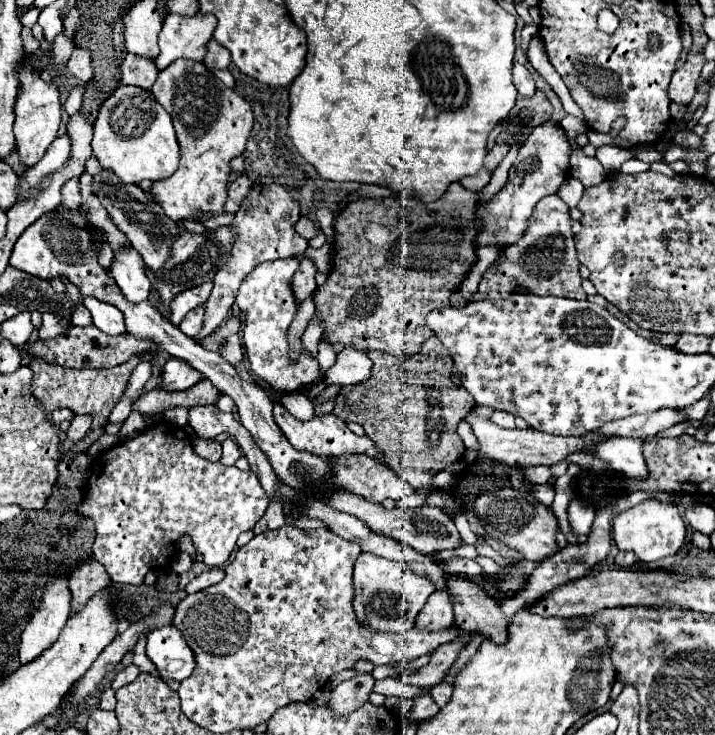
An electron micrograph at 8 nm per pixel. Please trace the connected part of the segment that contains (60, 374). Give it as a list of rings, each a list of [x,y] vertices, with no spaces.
[[[40,357],[32,359],[32,363],[30,363],[30,369],[34,373],[32,375],[32,395],[44,405],[46,411],[70,409],[76,415],[92,415],[92,419],[94,419],[86,437],[68,451],[70,457],[84,453],[104,433],[110,411],[122,397],[122,393],[126,389],[126,381],[128,381],[130,373],[134,371],[134,367],[138,365],[138,361],[140,361],[138,357],[132,357],[116,369],[68,369],[68,367],[52,365]]]

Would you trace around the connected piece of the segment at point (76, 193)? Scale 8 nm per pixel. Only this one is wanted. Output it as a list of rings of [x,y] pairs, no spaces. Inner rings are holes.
[[[78,179],[66,181],[68,185],[62,187],[62,207],[64,209],[78,209],[80,203],[80,189],[78,189]]]

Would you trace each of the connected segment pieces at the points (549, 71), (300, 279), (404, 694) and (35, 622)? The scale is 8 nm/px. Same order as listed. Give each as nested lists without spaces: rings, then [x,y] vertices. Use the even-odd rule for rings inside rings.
[[[531,40],[527,56],[534,69],[545,79],[551,89],[556,93],[567,114],[584,118],[582,110],[572,99],[560,75],[549,62],[542,40]]]
[[[302,259],[300,269],[292,277],[292,291],[296,293],[296,301],[302,303],[304,299],[308,299],[316,291],[316,281],[314,281],[316,271],[318,269],[310,259]]]
[[[388,677],[388,679],[374,683],[374,693],[382,693],[386,697],[392,695],[392,697],[400,697],[400,699],[414,699],[420,693],[420,689],[412,687],[410,683],[402,681],[400,677]]]
[[[58,575],[48,583],[40,609],[30,619],[26,629],[22,631],[18,659],[22,665],[40,657],[48,647],[54,645],[60,631],[64,629],[70,613],[70,591],[68,577]]]

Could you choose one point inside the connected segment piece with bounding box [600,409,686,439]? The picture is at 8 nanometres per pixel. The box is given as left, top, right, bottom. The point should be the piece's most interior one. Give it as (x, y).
(650, 424)

